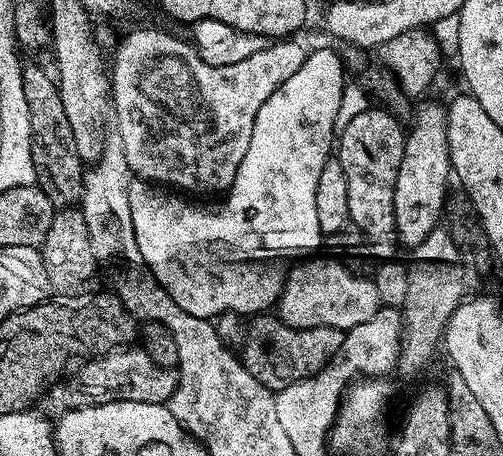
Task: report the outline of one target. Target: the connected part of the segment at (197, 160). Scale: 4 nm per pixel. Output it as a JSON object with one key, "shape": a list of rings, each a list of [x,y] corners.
{"shape":[[[161,29],[131,30],[122,39],[121,46],[118,47],[117,54],[113,57],[113,67],[111,63],[112,116],[115,119],[117,117],[118,134],[116,133],[116,136],[123,147],[123,155],[127,159],[127,167],[130,174],[142,181],[160,183],[162,186],[172,187],[177,191],[186,189],[189,193],[218,193],[218,195],[228,191],[233,185],[235,171],[239,171],[239,163],[243,163],[243,155],[250,143],[249,130],[251,122],[255,119],[259,107],[263,107],[263,103],[271,91],[278,89],[284,81],[291,79],[291,75],[295,75],[295,71],[299,71],[299,67],[303,67],[307,56],[307,49],[304,49],[299,42],[293,40],[297,39],[279,39],[274,43],[266,44],[263,51],[255,51],[255,55],[250,55],[239,63],[231,63],[231,67],[211,67],[201,61],[196,49],[193,48],[188,40],[180,41],[179,38],[172,37],[171,34],[164,33]]]}

